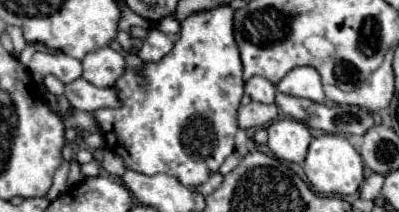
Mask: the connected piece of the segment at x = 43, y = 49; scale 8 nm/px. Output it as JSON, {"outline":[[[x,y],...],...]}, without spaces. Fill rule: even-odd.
{"outline":[[[27,44],[19,54],[19,62],[29,70],[37,84],[41,84],[47,74],[57,76],[63,84],[83,76],[83,66],[77,58],[71,58],[61,50],[49,50],[45,44]]]}

